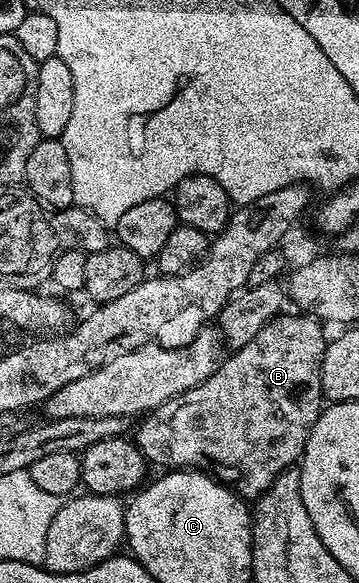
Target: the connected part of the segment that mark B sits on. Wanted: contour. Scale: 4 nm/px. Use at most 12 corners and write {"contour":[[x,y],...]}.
{"contour":[[281,312],[141,420],[153,466],[261,497],[304,456],[329,338]]}

